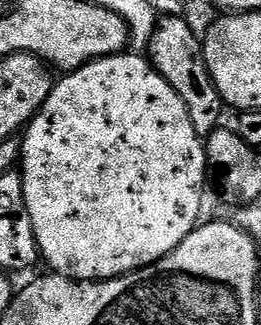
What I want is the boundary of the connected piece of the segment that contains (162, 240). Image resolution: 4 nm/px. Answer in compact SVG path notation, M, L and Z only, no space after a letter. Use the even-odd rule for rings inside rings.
M119 53L109 55L103 59L93 59L76 70L63 74L50 90L50 95L44 101L44 105L38 114L30 120L24 131L22 139L22 153L20 156L20 170L22 172L22 184L24 185L24 201L28 209L28 217L32 221L32 233L36 237L38 254L43 264L47 263L49 270L55 275L62 275L66 279L77 279L80 283L97 283L99 279L118 279L121 275L127 275L133 271L139 271L141 267L151 267L156 261L163 259L184 237L194 232L199 226L202 215L202 186L208 176L208 164L206 162L206 148L203 136L192 129L192 121L188 121L188 109L184 101L156 73L156 69L150 64L149 58L131 53Z

